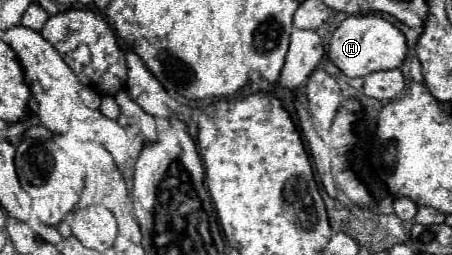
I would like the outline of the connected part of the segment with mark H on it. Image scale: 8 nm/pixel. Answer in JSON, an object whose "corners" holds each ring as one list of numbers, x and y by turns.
{"corners":[[347,16,329,40,329,60,347,76,367,76,375,70,400,68,408,53,404,34,380,16]]}

